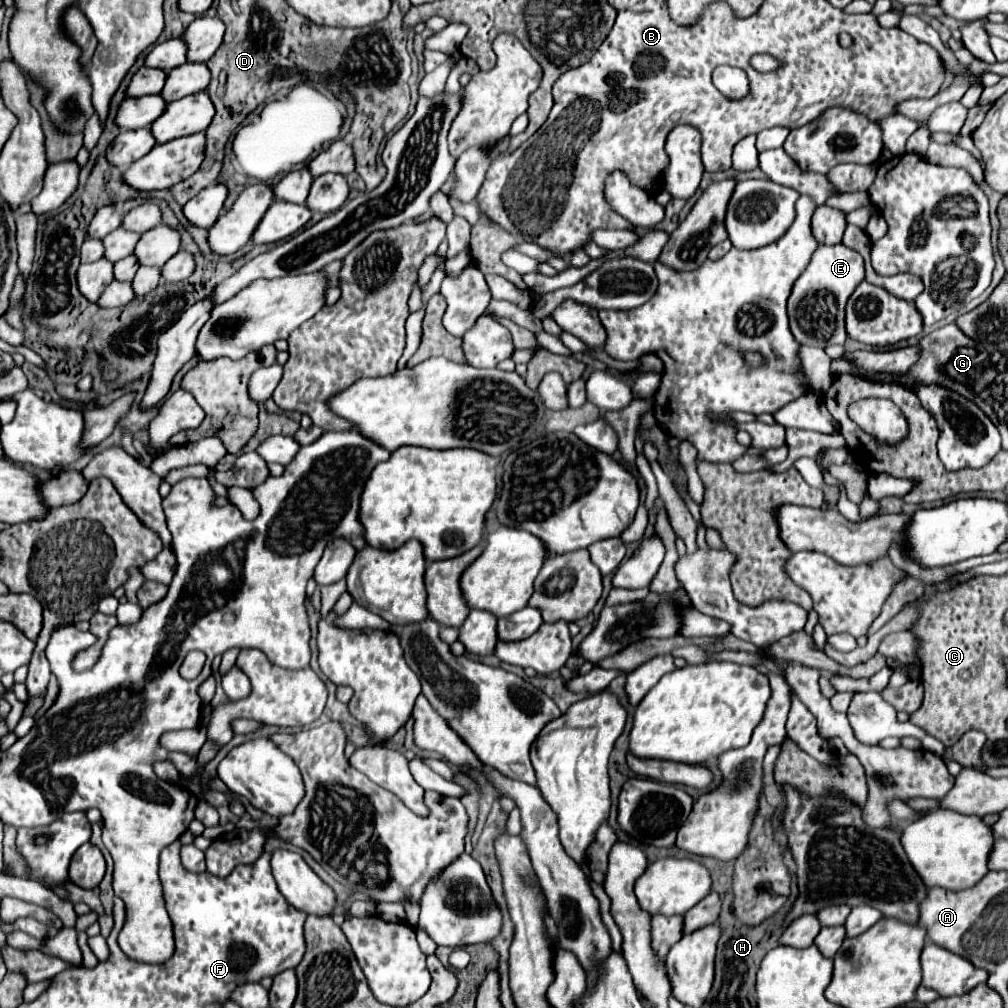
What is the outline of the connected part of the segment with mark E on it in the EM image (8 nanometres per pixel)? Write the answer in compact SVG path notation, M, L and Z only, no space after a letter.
M820 246L812 256L812 262L804 270L804 274L796 280L796 286L788 298L788 316L790 330L798 344L826 348L830 344L844 346L848 340L844 328L844 308L856 286L864 280L864 258L844 246Z

